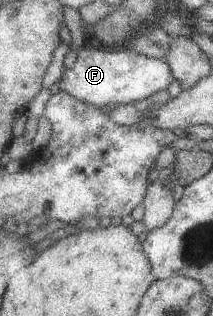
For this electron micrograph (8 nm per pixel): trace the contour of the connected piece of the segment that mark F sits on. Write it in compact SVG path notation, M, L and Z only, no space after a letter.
M82 48L68 60L55 87L92 107L117 107L131 102L141 106L148 102L150 95L167 89L174 80L170 65L162 58L150 58L126 49L100 51Z

